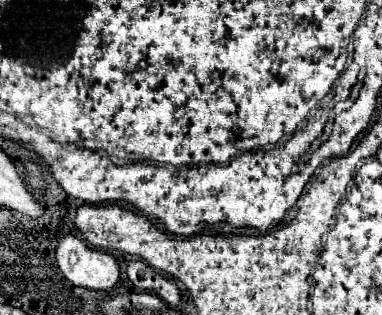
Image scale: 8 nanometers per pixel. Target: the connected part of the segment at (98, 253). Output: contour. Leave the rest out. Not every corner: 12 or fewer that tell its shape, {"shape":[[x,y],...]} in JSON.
{"shape":[[66,234],[56,262],[66,280],[110,290],[118,262]]}

